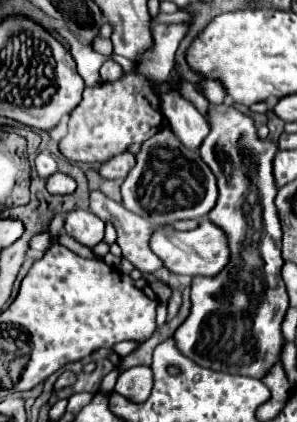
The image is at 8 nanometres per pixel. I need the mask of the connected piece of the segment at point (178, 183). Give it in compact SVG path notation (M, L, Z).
M163 128L151 140L145 140L137 164L121 184L123 206L139 216L145 216L151 224L163 226L177 220L201 220L209 216L215 208L219 190L217 180L203 158L197 152L191 152L175 140L175 134L169 128Z

